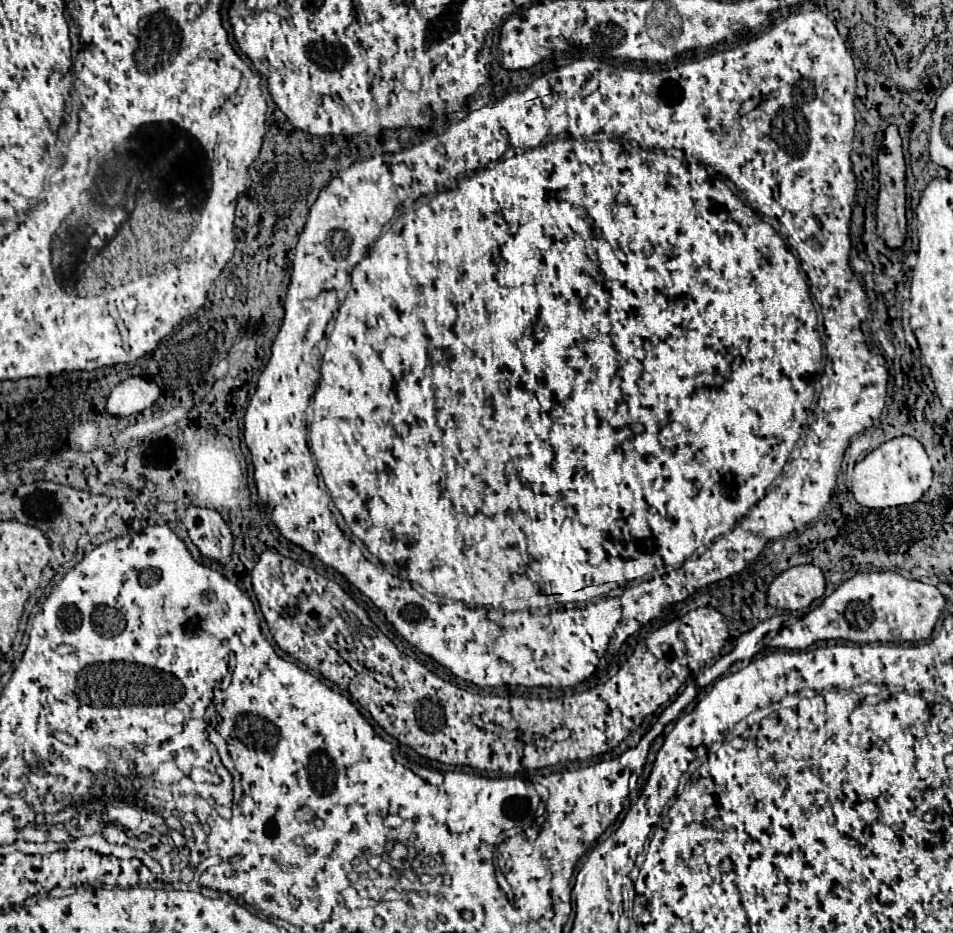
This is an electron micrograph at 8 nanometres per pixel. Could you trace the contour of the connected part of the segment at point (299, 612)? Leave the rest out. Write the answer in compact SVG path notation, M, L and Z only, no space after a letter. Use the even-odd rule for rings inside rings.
M263 552L261 558L259 558L259 562L255 564L255 568L253 568L251 572L251 582L253 594L255 594L255 598L259 600L259 608L261 608L263 616L265 616L265 622L267 622L269 632L273 634L277 646L279 646L283 652L287 652L291 658L295 658L297 662L303 662L307 668L319 672L319 674L321 674L323 678L327 678L329 682L333 682L333 684L337 684L341 690L349 692L351 698L357 700L357 702L371 714L371 718L373 718L389 736L393 736L393 738L399 740L401 744L413 748L419 756L427 756L429 760L437 760L437 762L443 762L443 764L471 766L471 768L477 768L477 770L493 770L493 772L503 772L503 774L515 774L515 772L519 772L519 768L545 768L545 766L555 766L555 764L567 762L567 760L579 760L579 694L563 696L563 698L555 698L555 700L531 700L531 698L521 698L521 696L503 696L503 698L501 698L501 696L487 696L487 698L483 698L483 696L479 696L479 694L465 692L465 690L461 690L459 686L453 686L453 684L449 684L449 682L443 682L439 676L435 676L433 672L429 672L423 664L419 664L417 660L413 660L413 658L409 658L407 654L399 652L397 646L369 620L367 612L365 612L363 608L359 608L359 606L341 590L339 584L335 584L333 580L327 580L327 578L319 576L313 568L307 568L307 566L303 566L303 564L291 560L291 558L285 558L285 556L281 556L281 554ZM331 598L337 598L337 600L345 602L345 610L347 610L351 616L349 616L349 618L343 616L343 614L331 604ZM363 636L371 638L371 642L373 642L371 648L365 648L365 646L363 646L363 642L361 642Z

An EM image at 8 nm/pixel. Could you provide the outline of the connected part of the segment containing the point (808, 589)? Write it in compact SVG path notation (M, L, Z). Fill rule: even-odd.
M813 564L793 566L779 574L769 590L767 602L779 610L803 610L825 592L825 578L821 568Z

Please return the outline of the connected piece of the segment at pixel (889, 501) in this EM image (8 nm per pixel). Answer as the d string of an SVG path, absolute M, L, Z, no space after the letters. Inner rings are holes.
M899 436L881 444L855 464L851 492L862 508L881 510L917 502L931 486L932 479L932 464L922 444L911 436Z

